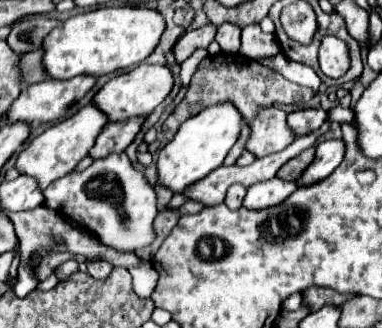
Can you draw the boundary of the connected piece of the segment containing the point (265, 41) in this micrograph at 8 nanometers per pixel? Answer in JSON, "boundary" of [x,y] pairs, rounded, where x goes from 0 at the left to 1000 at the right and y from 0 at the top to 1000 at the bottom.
{"boundary":[[[644,76],[634,88],[634,143],[628,143],[628,168],[670,180],[681,168],[728,168],[733,143],[717,119],[717,107],[686,107],[681,76]]]}

